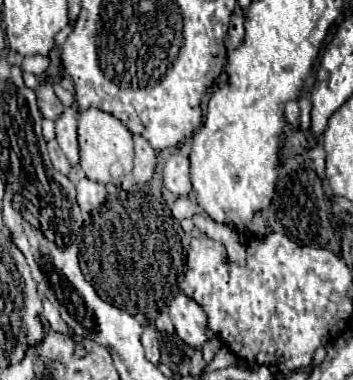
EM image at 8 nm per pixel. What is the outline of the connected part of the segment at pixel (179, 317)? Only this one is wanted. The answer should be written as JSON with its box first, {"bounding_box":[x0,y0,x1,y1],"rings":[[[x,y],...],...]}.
{"bounding_box":[169,294,213,348],"rings":[[[185,294],[173,298],[173,302],[169,304],[169,316],[179,338],[189,346],[201,348],[205,340],[213,338],[213,332],[207,330],[207,314]]]}

